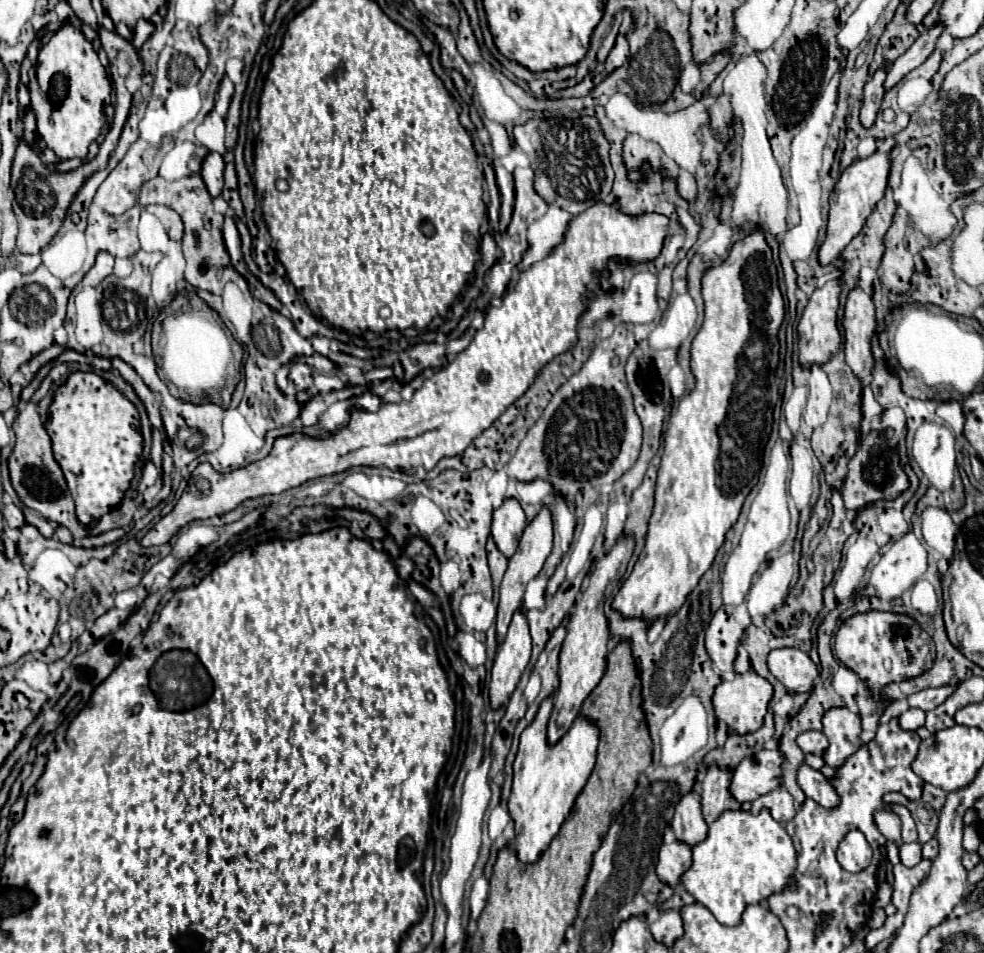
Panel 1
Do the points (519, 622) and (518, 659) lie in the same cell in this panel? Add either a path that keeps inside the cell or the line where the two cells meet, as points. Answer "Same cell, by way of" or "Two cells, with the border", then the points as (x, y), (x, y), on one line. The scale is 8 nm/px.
Same cell, by way of (522, 659)

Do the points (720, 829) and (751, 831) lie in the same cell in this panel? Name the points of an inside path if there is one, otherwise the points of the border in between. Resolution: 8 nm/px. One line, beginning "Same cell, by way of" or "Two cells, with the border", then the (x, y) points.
Same cell, by way of (737, 836)

